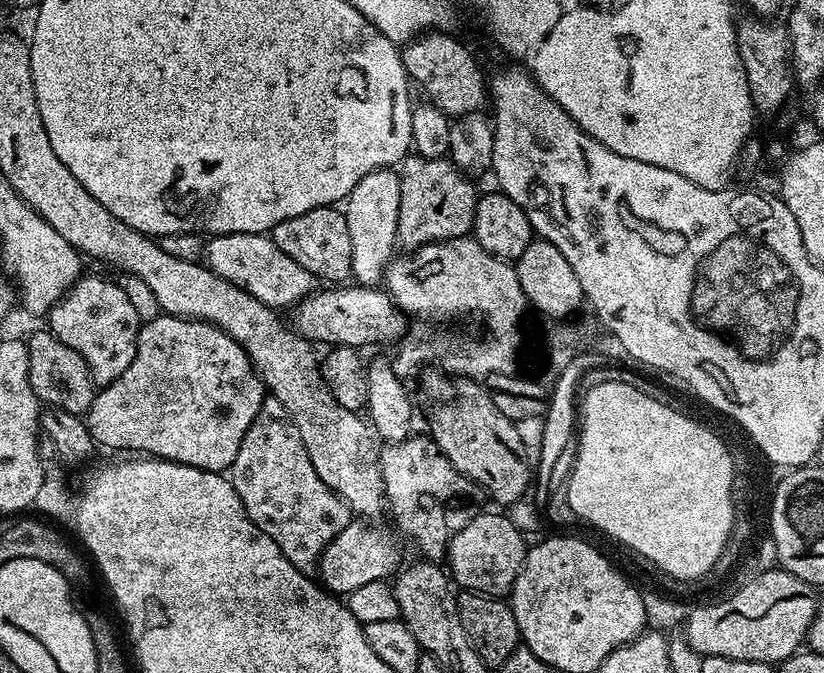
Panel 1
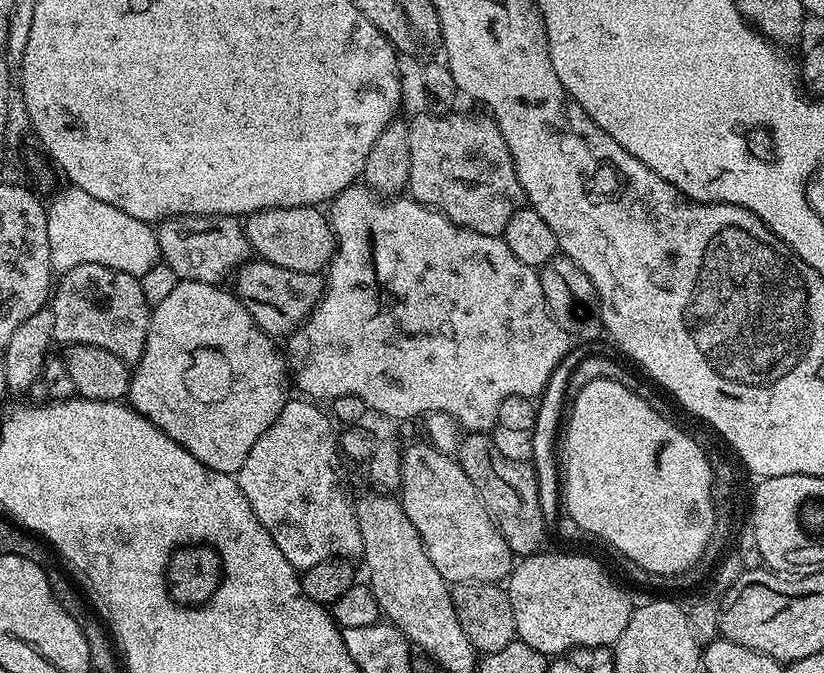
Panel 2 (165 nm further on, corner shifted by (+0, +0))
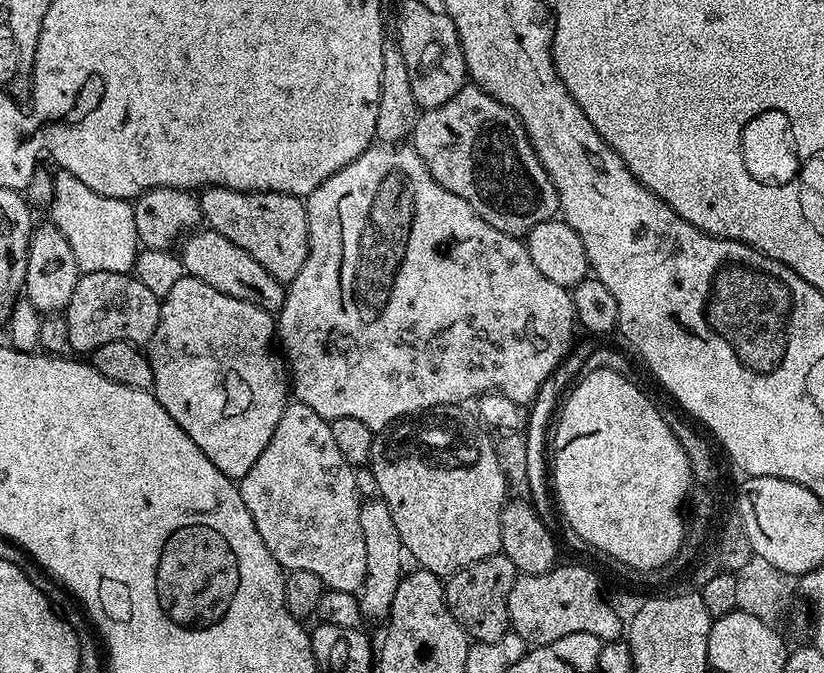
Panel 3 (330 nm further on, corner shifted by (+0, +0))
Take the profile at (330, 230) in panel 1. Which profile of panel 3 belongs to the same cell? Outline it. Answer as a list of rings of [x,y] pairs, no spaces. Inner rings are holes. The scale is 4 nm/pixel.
[[[205,188],[199,193],[198,199],[203,223],[211,231],[230,238],[234,246],[242,246],[242,250],[246,250],[254,262],[262,262],[262,266],[274,274],[274,278],[287,282],[295,278],[298,270],[302,270],[302,262],[306,262],[310,246],[310,226],[308,210],[301,197],[277,192],[235,192],[229,188]]]

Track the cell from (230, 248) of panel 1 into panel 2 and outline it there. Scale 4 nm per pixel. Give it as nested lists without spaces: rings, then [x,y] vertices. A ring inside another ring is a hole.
[[[172,216],[168,220],[159,221],[155,231],[160,247],[159,259],[170,266],[170,270],[174,270],[177,281],[197,280],[206,286],[219,285],[227,276],[229,279],[250,256],[244,225],[235,216]]]

